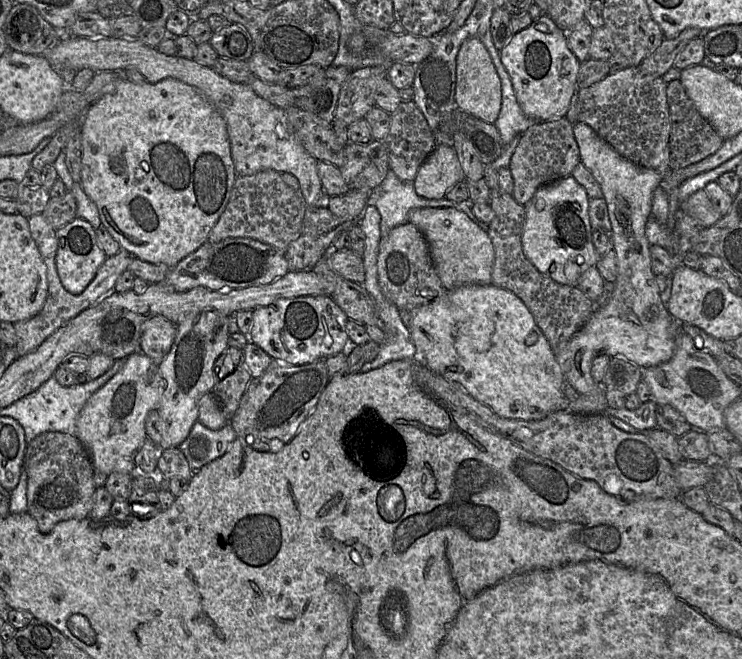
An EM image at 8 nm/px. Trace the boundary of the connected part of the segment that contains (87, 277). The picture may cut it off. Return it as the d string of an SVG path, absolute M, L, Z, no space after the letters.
M76 217L73 221L58 229L56 237L56 267L61 283L71 294L81 294L94 279L107 255L99 246L97 234L92 225L80 217Z

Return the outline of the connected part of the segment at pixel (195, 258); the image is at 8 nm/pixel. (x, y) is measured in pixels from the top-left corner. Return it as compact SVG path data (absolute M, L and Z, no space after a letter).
M226 238L218 243L205 242L171 268L166 280L160 283L167 283L179 292L196 287L222 291L269 284L288 271L285 254L274 247L251 238Z

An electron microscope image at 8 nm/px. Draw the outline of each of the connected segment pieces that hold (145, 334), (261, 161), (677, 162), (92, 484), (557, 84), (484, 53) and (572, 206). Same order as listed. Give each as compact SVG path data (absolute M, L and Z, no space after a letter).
M154 316L142 325L139 351L159 365L169 353L176 333L174 323L164 316Z
M61 33L61 37L58 39L58 41L55 44L53 44L51 47L49 47L45 53L37 54L37 55L43 55L44 57L46 57L46 59L50 62L50 64L56 69L65 68L65 69L72 69L72 70L78 72L81 69L89 68L89 69L93 70L94 72L104 72L107 70L125 70L128 67L134 67L134 68L138 69L142 73L142 75L145 77L146 81L150 82L150 83L157 83L157 82L159 82L163 79L166 79L166 78L175 78L175 79L178 79L188 85L198 88L207 96L207 98L211 101L211 103L213 104L215 109L223 116L223 118L225 119L225 121L227 123L227 130L228 130L228 135L229 135L229 140L230 140L230 145L231 145L231 155L232 155L232 159L233 159L234 166L236 169L236 177L237 176L249 176L249 175L253 175L258 172L265 171L265 170L274 170L279 173L289 172L298 179L299 184L300 184L300 192L303 195L308 207L324 206L324 202L325 202L327 196L323 190L321 180L318 175L318 170L317 170L318 160L315 157L313 157L311 154L309 154L304 149L304 147L301 145L301 143L298 141L293 130L289 126L284 109L277 107L277 106L271 104L270 102L268 102L267 100L258 96L247 83L231 82L227 78L225 78L225 77L221 76L219 73L217 73L213 69L213 67L203 66L203 65L197 63L196 61L194 61L193 59L187 59L187 58L178 57L178 56L168 56L168 55L158 51L156 48L152 48L152 47L144 44L143 42L141 42L138 39L124 39L124 38L117 38L117 37L97 37L97 38L75 37L75 36L64 36Z
M680 79L668 83L666 95L671 122L669 137L669 167L671 170L683 169L716 153L721 148L724 140L699 113L692 100L688 97Z
M57 431L39 434L26 447L24 468L27 472L27 512L36 520L41 533L49 533L60 521L89 517L96 491L95 471L87 451L75 435Z
M543 14L528 28L514 34L499 52L518 104L526 116L539 122L565 117L576 93L581 65L568 46L566 32Z
M478 38L466 39L456 57L456 107L488 123L494 123L501 109L501 82L485 45Z
M572 176L543 185L525 205L525 212L522 249L526 258L555 282L577 287L581 275L601 258L592 241L588 195L584 187Z

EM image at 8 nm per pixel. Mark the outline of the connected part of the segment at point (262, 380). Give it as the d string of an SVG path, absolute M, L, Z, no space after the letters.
M272 359L261 376L250 380L238 409L229 419L229 423L235 430L237 437L244 439L254 449L261 452L277 452L279 450L278 445L285 445L296 435L302 422L316 406L329 380L330 377L324 360L303 365L292 365Z

